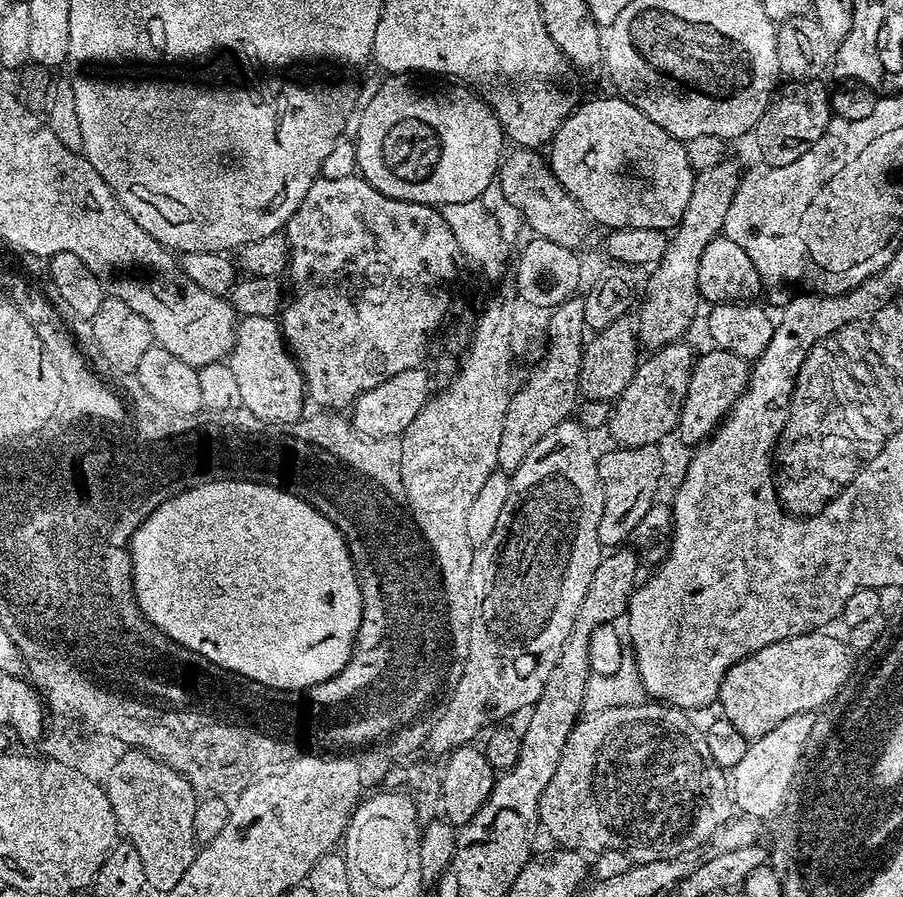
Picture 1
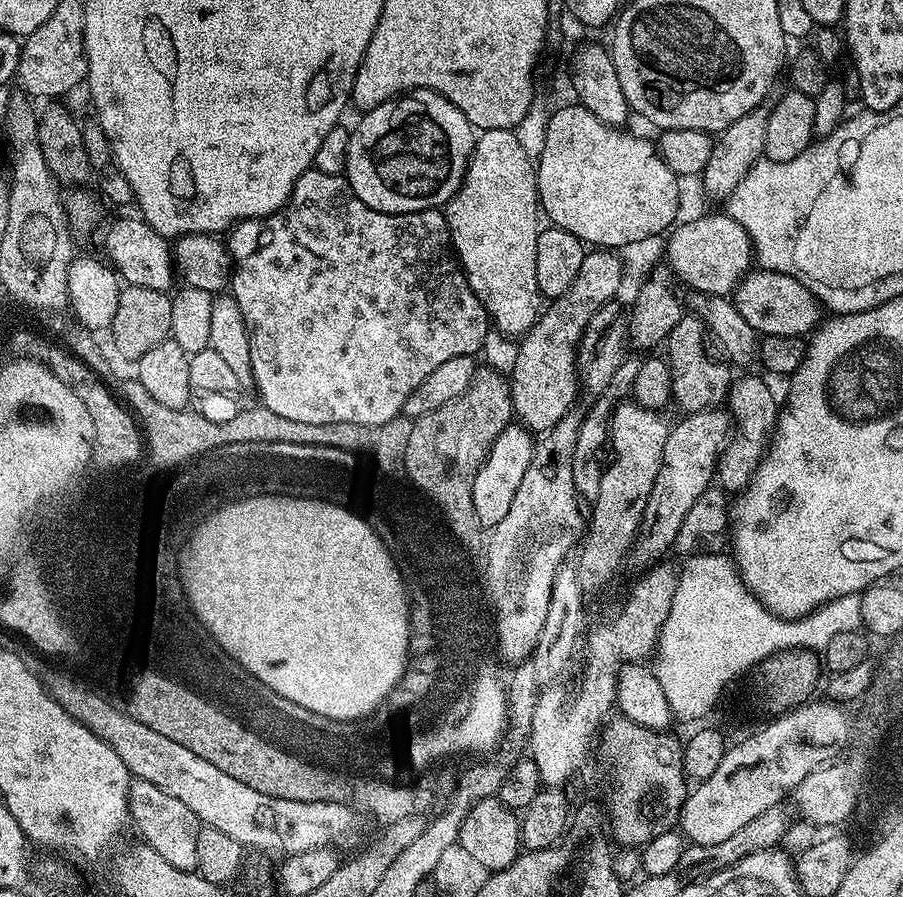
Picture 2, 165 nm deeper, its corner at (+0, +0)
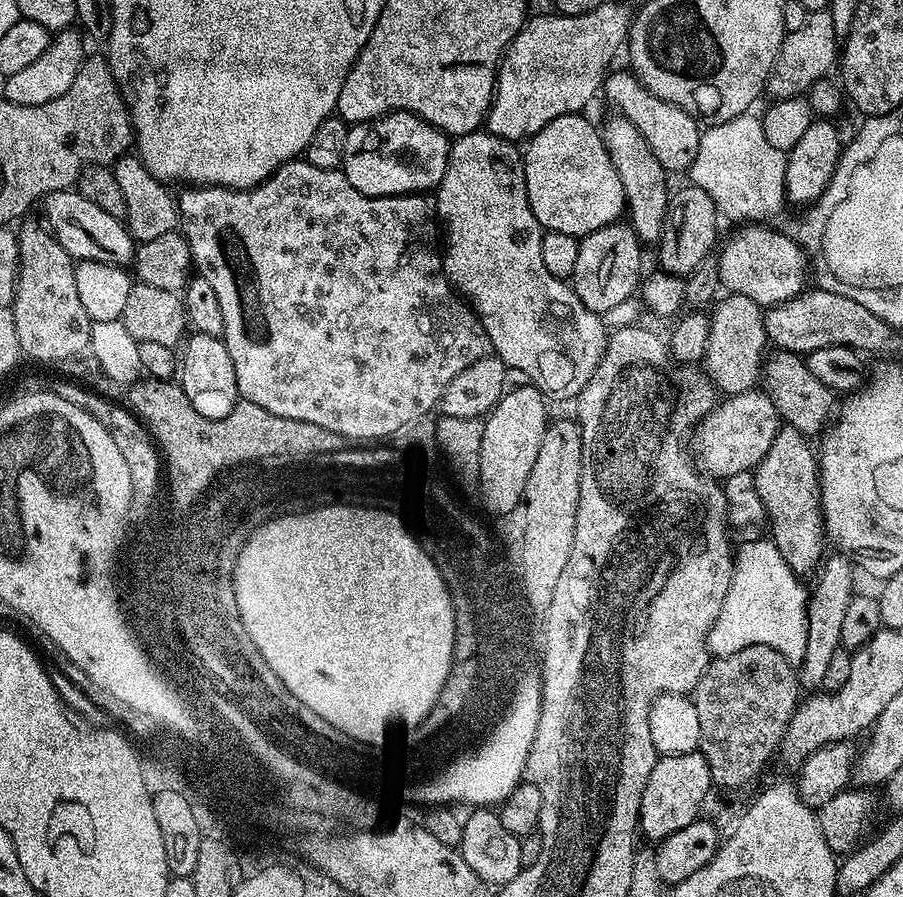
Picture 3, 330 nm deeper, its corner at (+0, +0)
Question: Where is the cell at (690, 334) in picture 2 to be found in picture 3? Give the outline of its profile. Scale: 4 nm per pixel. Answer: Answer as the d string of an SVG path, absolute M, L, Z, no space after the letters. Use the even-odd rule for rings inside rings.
M728 294L723 298L725 300L720 300L710 312L709 338L702 359L702 368L713 385L725 397L730 397L753 391L757 387L770 341L764 325L765 309L742 294Z

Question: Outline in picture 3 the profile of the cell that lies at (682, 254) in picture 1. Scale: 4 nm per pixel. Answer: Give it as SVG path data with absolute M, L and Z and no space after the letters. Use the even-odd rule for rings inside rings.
M827 10L809 12L806 23L800 29L785 35L778 50L778 58L774 58L774 66L768 75L767 95L772 95L773 101L803 97L807 89L819 79L827 77L831 68L833 71L837 64L838 41L834 34L834 18Z

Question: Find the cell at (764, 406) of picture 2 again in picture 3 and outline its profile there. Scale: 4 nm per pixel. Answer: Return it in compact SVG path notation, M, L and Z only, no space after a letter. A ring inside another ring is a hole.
M787 426L781 427L766 458L754 469L754 487L770 525L770 539L778 546L782 558L797 574L817 567L825 555L824 513L820 511L820 475L818 456L809 437Z

